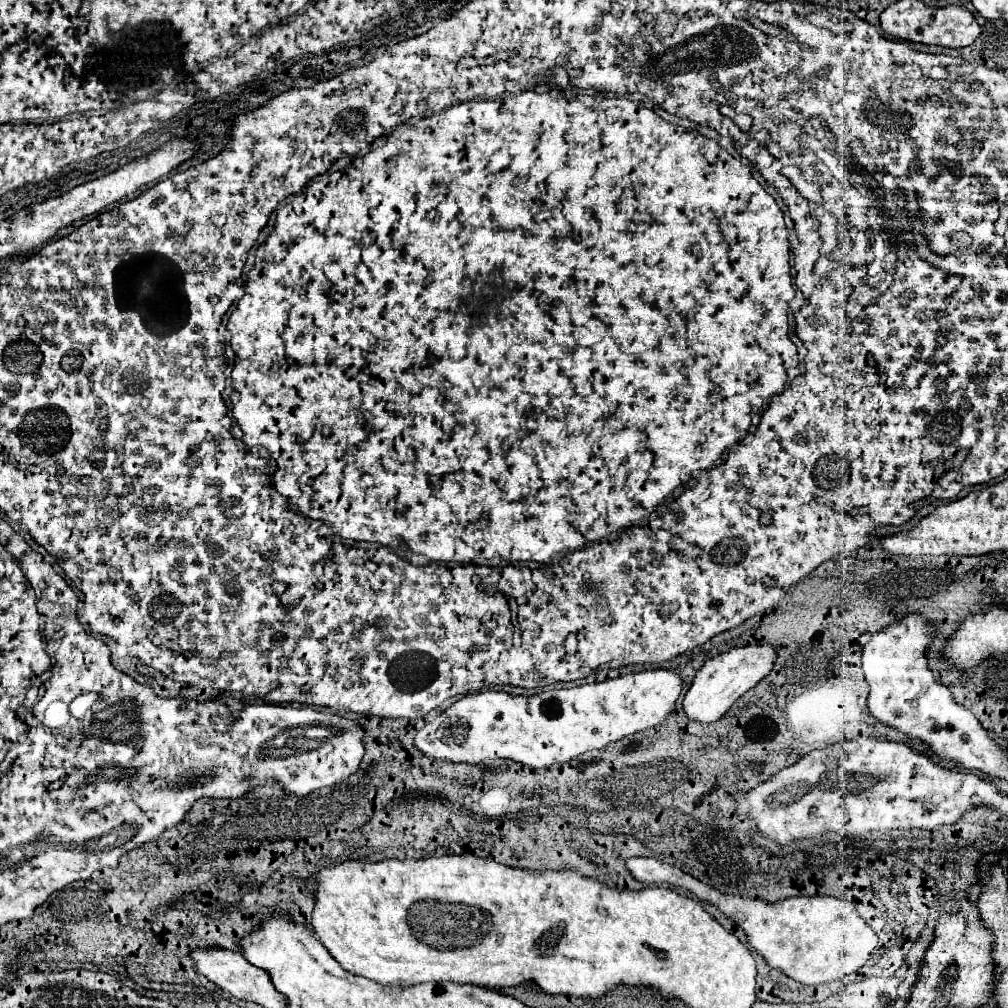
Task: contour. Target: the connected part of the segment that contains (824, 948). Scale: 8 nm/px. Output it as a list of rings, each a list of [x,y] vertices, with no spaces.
[[[630,858],[628,868],[636,880],[642,882],[668,882],[684,886],[700,900],[718,906],[730,920],[736,922],[746,934],[752,948],[780,972],[802,984],[824,984],[840,980],[846,974],[862,968],[878,944],[874,930],[860,918],[856,908],[834,896],[792,896],[780,902],[766,902],[760,898],[722,894],[680,868],[666,864],[658,858]]]

